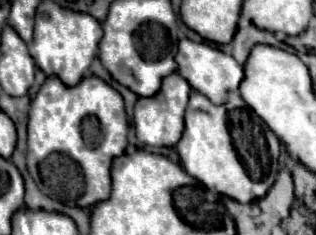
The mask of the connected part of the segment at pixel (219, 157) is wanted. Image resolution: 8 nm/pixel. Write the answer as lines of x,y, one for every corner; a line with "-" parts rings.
192,90
192,94
190,94
190,102
186,108
186,128
184,128
180,142
176,144
176,150
180,154
182,166
186,168
186,172
190,176
198,178
204,186
208,186
224,196
230,196
242,204
264,198
276,179
276,176
274,176
274,180
270,176
268,180
260,180
260,182
250,180
250,176
246,174
246,170
238,158
230,132
228,132
226,108
212,104
204,94
200,94
196,90

